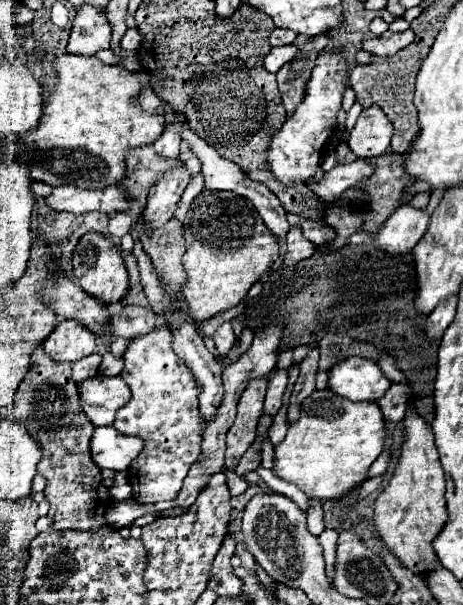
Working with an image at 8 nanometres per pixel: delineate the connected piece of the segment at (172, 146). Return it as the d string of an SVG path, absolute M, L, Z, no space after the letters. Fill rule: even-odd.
M171 125L163 131L161 139L157 139L153 143L153 149L157 151L157 155L161 155L163 159L177 159L179 157L179 127Z

